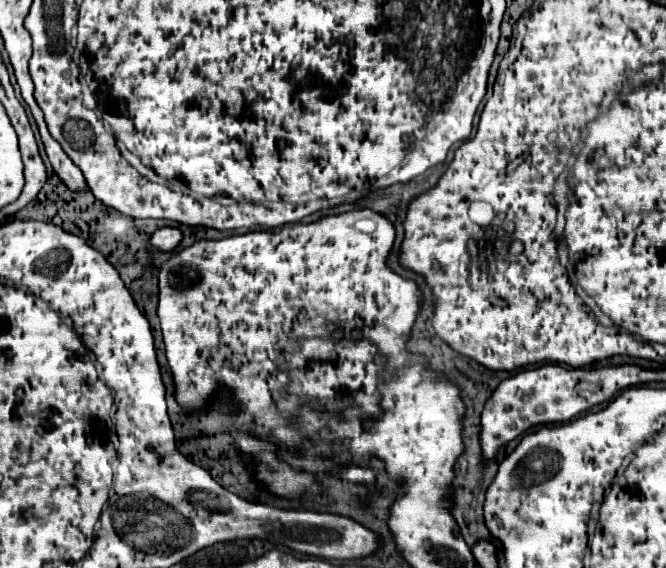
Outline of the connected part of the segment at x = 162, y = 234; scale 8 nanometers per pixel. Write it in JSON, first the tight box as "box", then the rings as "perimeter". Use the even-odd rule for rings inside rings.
{"box":[151,226,183,252],"perimeter":[[[165,226],[151,236],[151,244],[163,252],[173,252],[181,244],[181,240],[183,240],[183,232],[173,226]]]}

